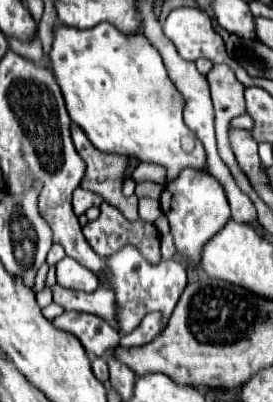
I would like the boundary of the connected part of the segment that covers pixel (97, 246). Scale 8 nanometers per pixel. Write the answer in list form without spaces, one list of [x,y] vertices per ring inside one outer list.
[[[106,202],[100,206],[100,216],[84,226],[84,236],[90,248],[102,258],[112,256],[122,244],[134,244],[152,264],[160,260],[160,232],[156,226],[150,224],[148,232],[148,222],[130,222],[118,208]]]

